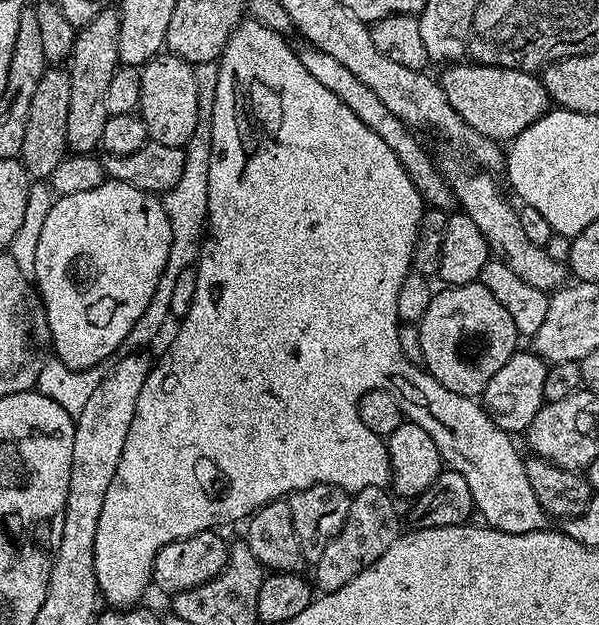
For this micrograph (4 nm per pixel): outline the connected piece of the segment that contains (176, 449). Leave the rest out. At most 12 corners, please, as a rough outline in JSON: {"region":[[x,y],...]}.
{"region":[[244,20],[197,292],[105,492],[102,601],[386,487],[425,203]]}

